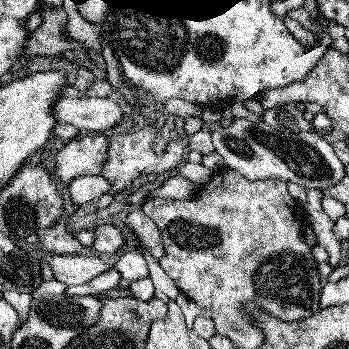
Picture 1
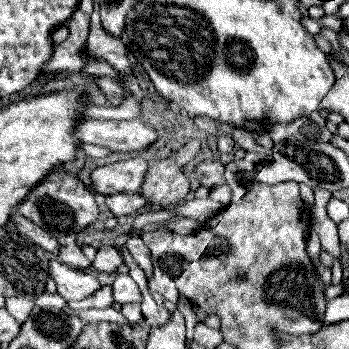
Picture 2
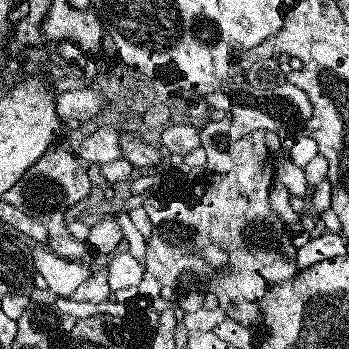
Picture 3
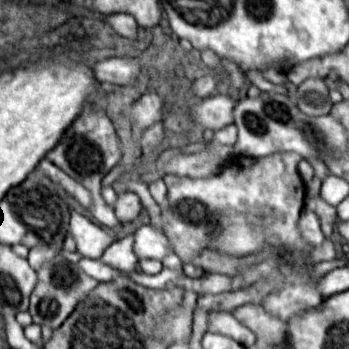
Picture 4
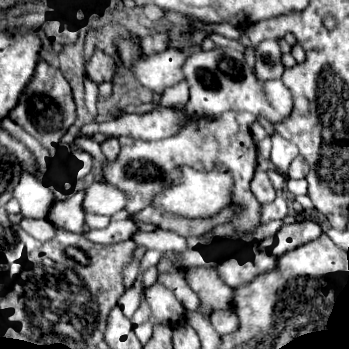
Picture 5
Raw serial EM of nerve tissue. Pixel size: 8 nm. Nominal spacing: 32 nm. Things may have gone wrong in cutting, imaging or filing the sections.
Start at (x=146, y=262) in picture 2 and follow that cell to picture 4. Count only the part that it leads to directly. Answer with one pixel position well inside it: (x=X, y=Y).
(x=159, y=192)

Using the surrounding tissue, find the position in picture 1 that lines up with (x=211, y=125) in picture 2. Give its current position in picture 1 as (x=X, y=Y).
(x=178, y=105)

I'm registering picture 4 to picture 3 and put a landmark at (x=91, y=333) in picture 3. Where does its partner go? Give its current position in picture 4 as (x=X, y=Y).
(x=112, y=298)

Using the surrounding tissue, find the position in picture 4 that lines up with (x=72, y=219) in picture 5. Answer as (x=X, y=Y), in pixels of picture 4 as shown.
(x=127, y=260)

